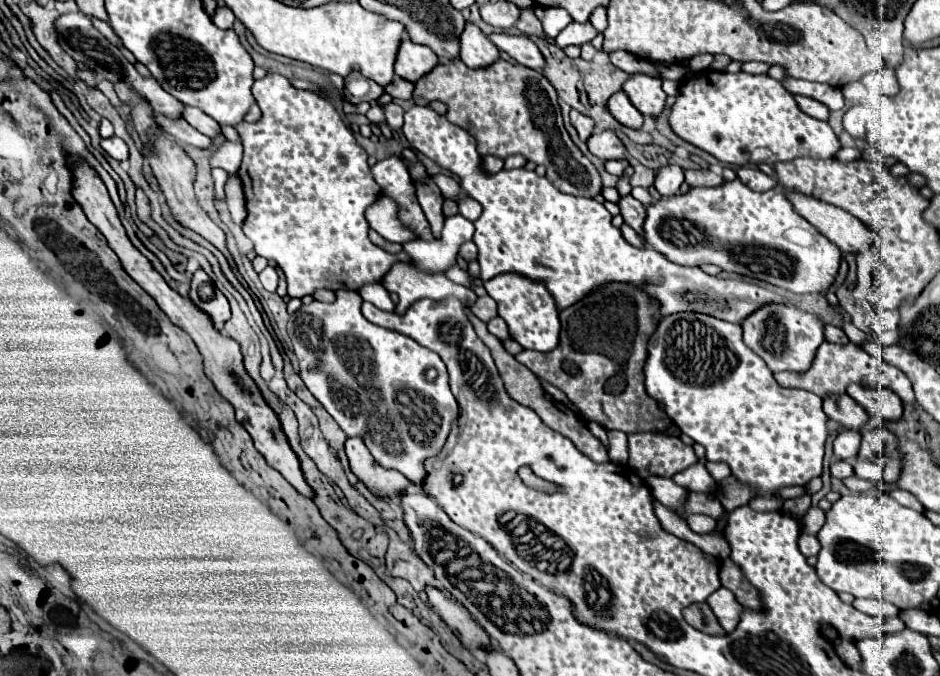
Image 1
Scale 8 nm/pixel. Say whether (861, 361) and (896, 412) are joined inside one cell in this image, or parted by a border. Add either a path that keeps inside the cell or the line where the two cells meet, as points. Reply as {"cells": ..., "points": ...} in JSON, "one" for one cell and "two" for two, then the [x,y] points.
{"cells":"two","points":[[846,395],[847,388],[852,383],[871,388],[889,387],[900,395],[904,403]]}

